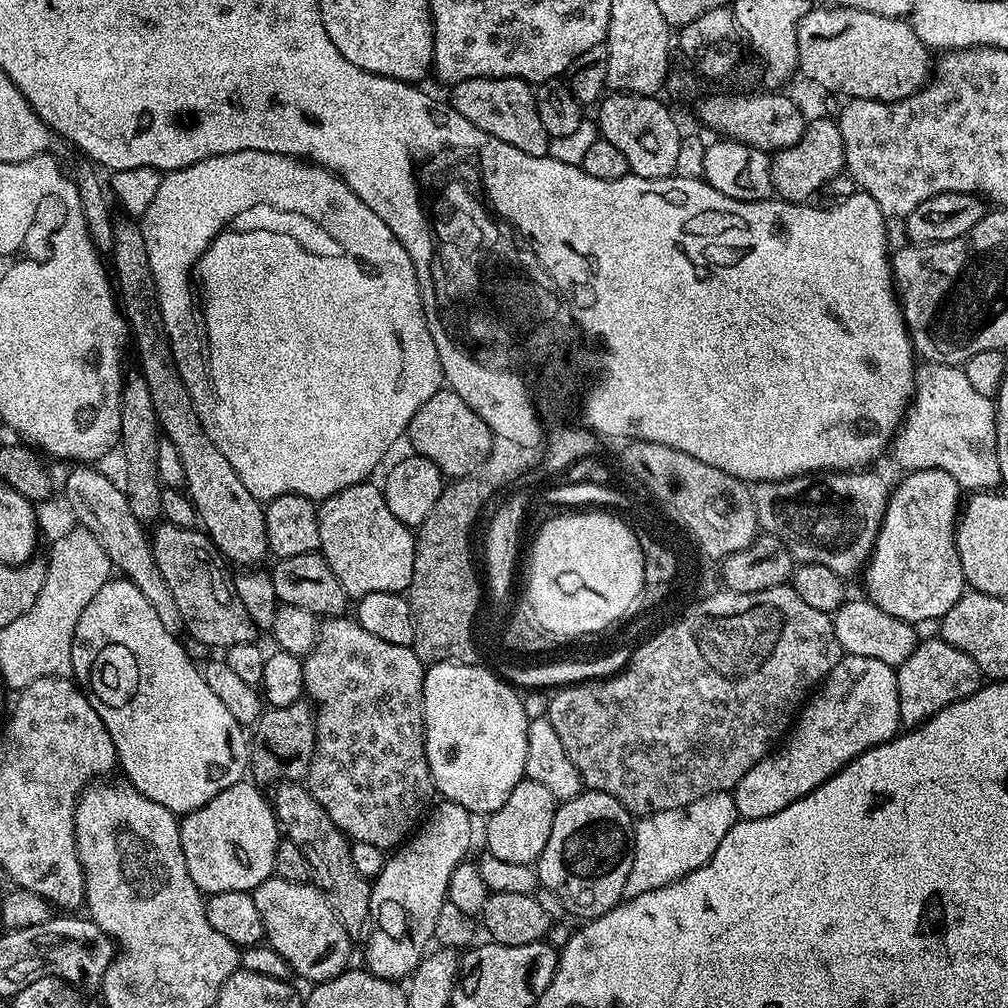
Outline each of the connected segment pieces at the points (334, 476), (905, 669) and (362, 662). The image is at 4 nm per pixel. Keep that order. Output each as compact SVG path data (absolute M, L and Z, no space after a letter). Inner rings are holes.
M238 150L234 154L218 154L217 156L208 156L202 162L194 162L194 166L186 166L185 168L179 168L177 172L169 172L163 177L161 186L158 188L157 194L154 196L154 200L148 211L142 217L142 224L152 224L152 220L156 220L156 208L164 208L164 200L172 200L172 196L176 196L176 218L168 218L168 224L160 224L160 234L152 234L152 244L150 244L150 236L144 236L144 241L146 242L146 254L150 257L150 270L154 276L170 276L170 290L176 292L176 300L180 300L180 322L186 320L186 346L190 346L190 338L194 338L194 350L199 349L202 344L202 324L198 319L198 304L196 306L195 302L192 301L192 267L199 262L200 259L204 256L204 251L212 244L212 239L221 232L220 236L220 245L217 246L216 260L220 263L220 280L204 280L200 284L202 292L202 306L210 306L212 308L212 298L224 298L224 294L228 294L232 298L232 304L244 308L244 314L242 314L242 322L244 322L244 330L242 330L242 336L244 336L244 370L222 370L222 372L206 372L207 379L210 383L216 387L216 425L211 425L210 431L212 433L212 439L215 442L215 445L218 446L218 450L222 450L222 454L226 454L226 462L230 462L230 466L234 466L234 474L238 474L238 478L242 478L242 486L246 486L246 490L250 490L250 494L254 494L254 498L261 502L267 502L278 498L282 494L298 494L299 496L304 496L308 500L313 502L323 502L328 499L329 496L338 494L342 490L346 490L352 484L359 484L361 482L367 481L368 476L376 467L380 464L380 459L387 454L388 451L392 448L392 443L396 439L403 437L407 433L410 422L414 418L414 414L418 414L418 410L422 410L422 406L426 406L426 402L430 402L430 398L434 398L434 394L438 391L441 391L442 385L444 384L444 371L440 365L440 359L438 358L438 350L434 346L434 338L430 338L430 326L426 322L426 314L424 313L424 303L422 302L422 294L420 293L420 283L416 277L416 271L414 270L414 262L410 262L410 254L406 254L406 250L402 246L402 242L398 242L398 238L394 238L394 234L390 230L390 226L386 226L386 222L382 222L382 218L378 218L378 214L374 214L374 210L370 210L370 206L366 206L366 202L362 202L362 198L358 198L358 194L354 194L354 190L350 190L350 186L346 186L344 181L340 179L339 176L335 176L334 173L328 171L326 168L320 167L318 164L313 164L306 160L301 160L294 156L283 156L282 154L274 154L273 152L263 152L262 150ZM257 201L262 203L274 203L277 208L282 210L291 210L295 209L297 212L304 212L310 216L313 216L313 219L320 220L324 224L325 228L328 228L328 231L332 232L333 236L340 238L340 256L348 256L354 264L354 269L348 267L338 267L336 268L332 264L326 262L320 262L319 257L309 256L307 253L300 253L300 247L297 247L297 244L292 243L291 241L283 241L279 236L258 233L255 235L239 235L239 234L230 234L226 231L226 222L228 221L228 216L232 216L232 212L240 212L240 208L248 208L248 204L257 204ZM372 390L384 390L386 394L386 400L384 404L368 404L368 392Z
M921 639L914 654L910 654L910 658L896 669L896 681L900 723L911 730L926 723L931 716L938 714L938 710L974 694L982 686L982 673L978 662L974 662L970 654L950 646L945 640Z
M347 615L325 619L319 625L316 647L303 657L303 661L304 691L307 699L314 705L316 713L316 745L314 746L314 758L308 767L306 787L314 794L317 802L324 807L326 814L330 814L330 818L340 827L345 836L355 842L370 842L370 846L378 846L385 850L395 849L421 823L422 817L429 811L430 805L433 803L434 785L424 749L424 673L426 666L418 658L415 647L394 646L390 642L385 642L383 638L378 638L375 634L362 630L359 622Z

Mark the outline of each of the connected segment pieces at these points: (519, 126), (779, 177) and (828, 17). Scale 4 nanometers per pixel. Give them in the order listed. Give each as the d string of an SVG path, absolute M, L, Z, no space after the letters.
M513 76L506 78L470 78L451 85L450 103L466 122L474 122L478 130L486 130L494 138L502 138L502 142L510 142L514 150L522 150L522 154L531 156L547 156L549 134L542 126L542 118L538 118L536 93L533 85Z
M835 119L807 121L802 138L794 146L784 148L772 156L772 191L790 204L811 201L819 188L824 188L839 172L843 173L844 147L842 130Z
M813 7L800 20L796 41L800 55L799 75L813 79L829 94L837 92L843 98L881 100L893 104L895 100L905 100L925 87L934 68L934 60L928 57L931 56L930 50L918 38L918 34L914 34L907 19L870 14L857 8Z

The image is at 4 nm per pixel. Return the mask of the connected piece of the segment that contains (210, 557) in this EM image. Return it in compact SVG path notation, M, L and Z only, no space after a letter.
M167 522L157 523L154 531L156 533L152 532L150 536L154 560L167 586L170 586L171 593L174 594L175 604L185 620L186 632L213 650L225 650L236 643L253 643L257 639L255 636L258 635L258 629L250 614L246 614L246 606L242 606L242 602L236 597L230 576L228 580L229 569L220 552L212 545L212 539L196 528L183 528Z

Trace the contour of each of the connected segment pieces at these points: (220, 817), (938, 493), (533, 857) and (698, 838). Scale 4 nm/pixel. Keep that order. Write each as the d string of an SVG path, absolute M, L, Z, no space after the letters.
M245 778L239 780L239 782L234 786L222 790L222 794L210 798L210 802L206 802L206 806L202 806L198 810L187 813L187 815L180 820L180 841L182 842L182 854L186 854L186 872L190 874L194 886L201 893L215 894L218 892L229 892L230 890L251 892L252 889L256 888L262 882L273 879L276 871L276 855L278 854L278 846L282 839L282 829L277 821L276 813L272 810L269 797L267 795L263 796L259 791L263 792L251 779Z
M937 468L910 472L903 478L905 480L897 488L895 485L891 489L888 509L862 577L864 588L868 591L865 592L867 599L886 610L886 614L894 614L894 618L921 626L927 620L939 621L966 591L962 562L956 549L956 521L962 511L962 489L954 478L950 478L950 474L946 474L946 470Z
M523 779L510 790L510 798L487 817L488 825L484 828L484 840L488 843L487 855L502 858L502 862L522 862L535 865L542 850L546 850L546 841L550 839L550 826L554 826L554 814L558 801L542 782Z
M732 792L706 794L681 808L639 817L634 824L634 862L630 866L630 878L626 878L623 899L650 894L650 890L681 880L710 862L714 850L718 850L722 838L730 834L737 819L736 798Z

